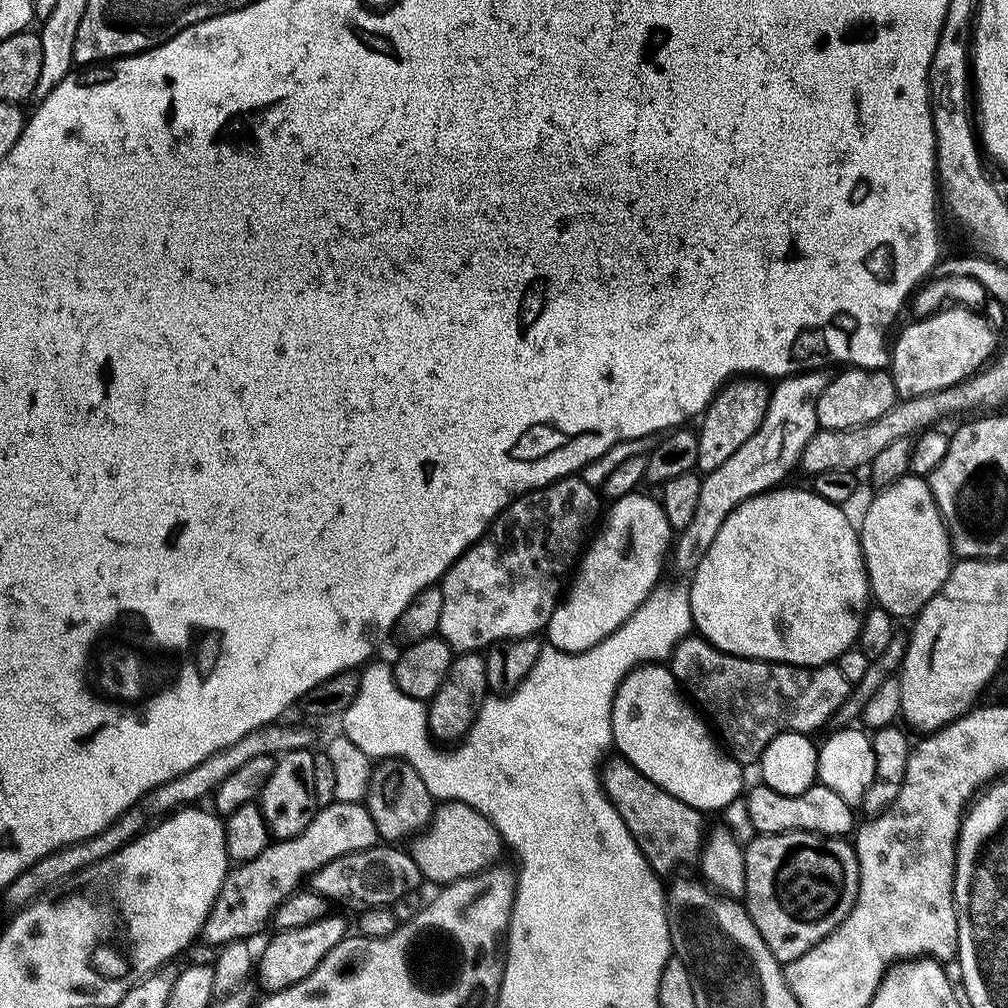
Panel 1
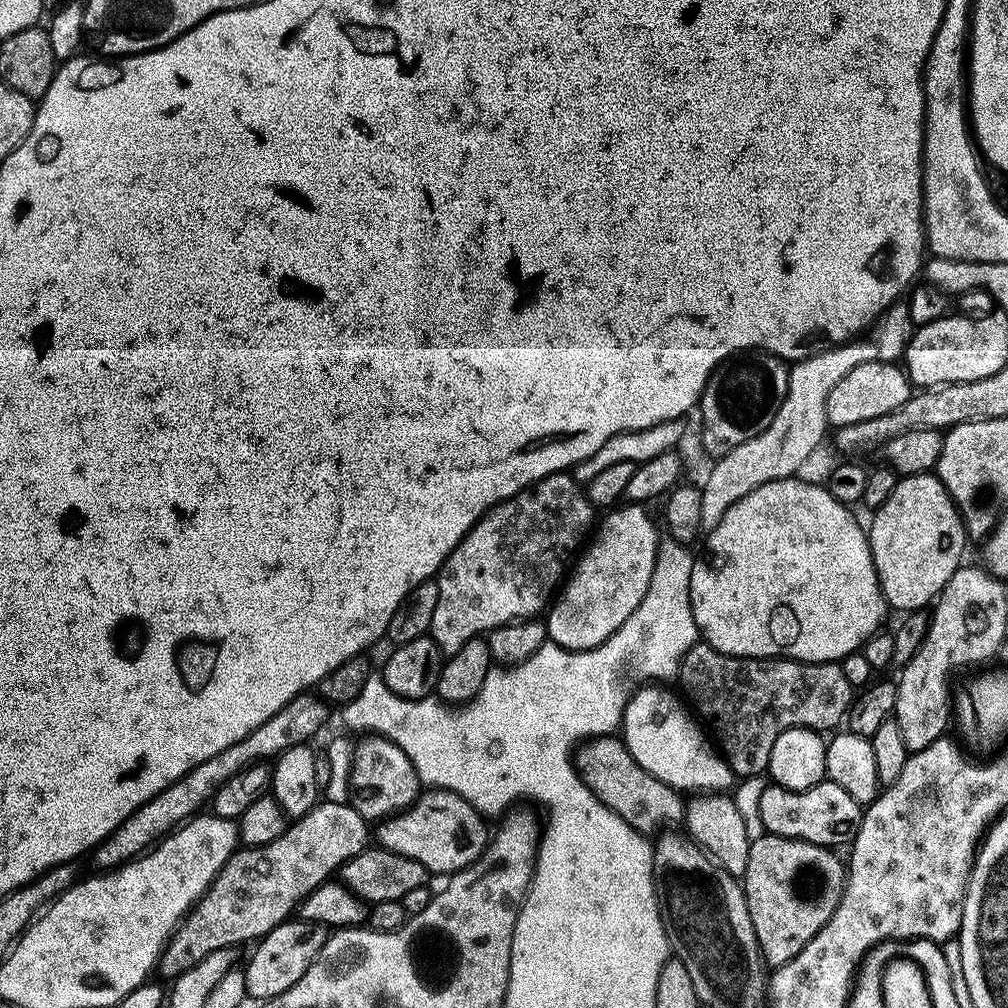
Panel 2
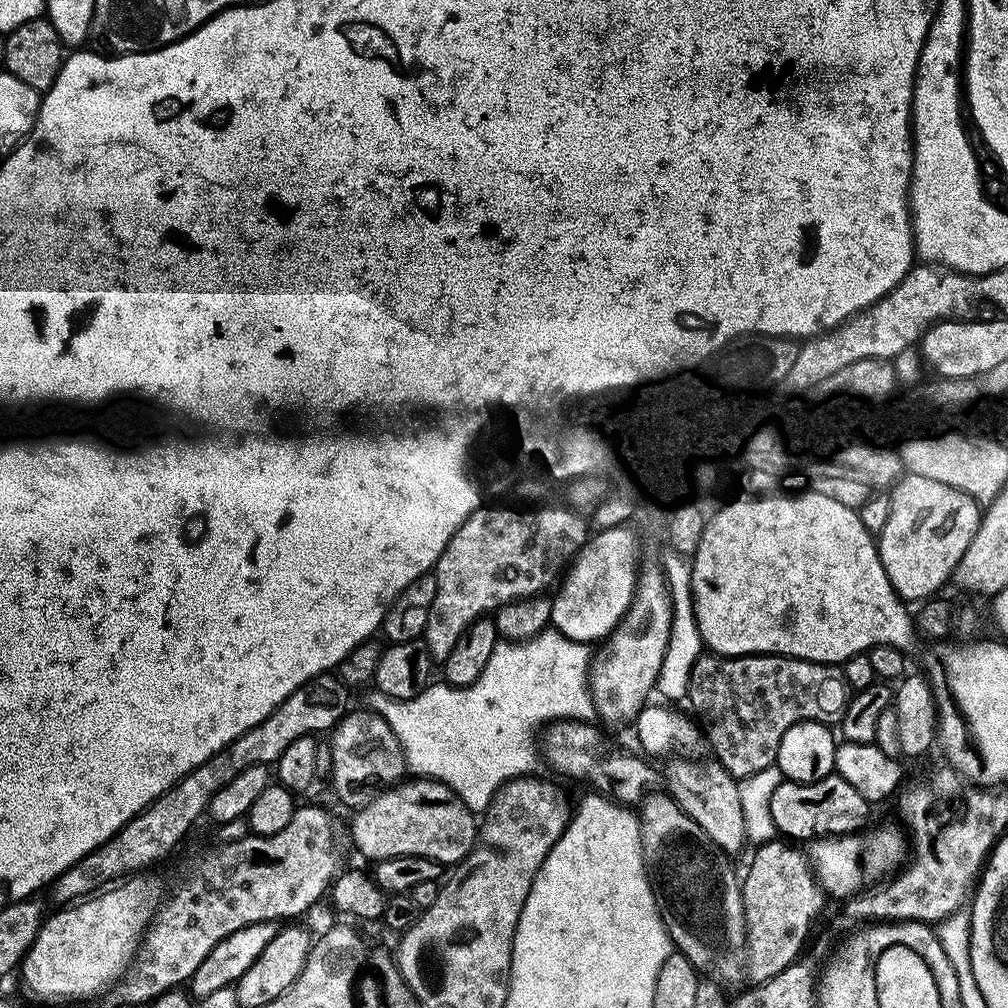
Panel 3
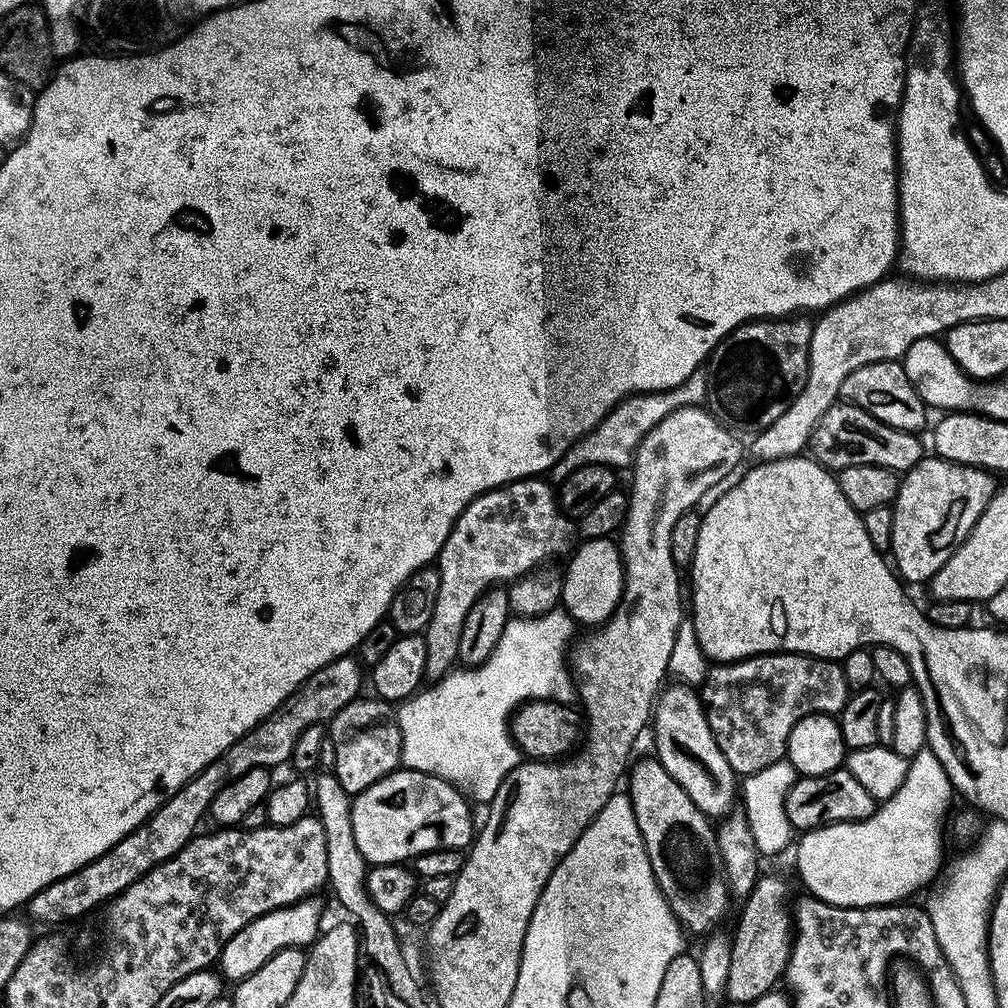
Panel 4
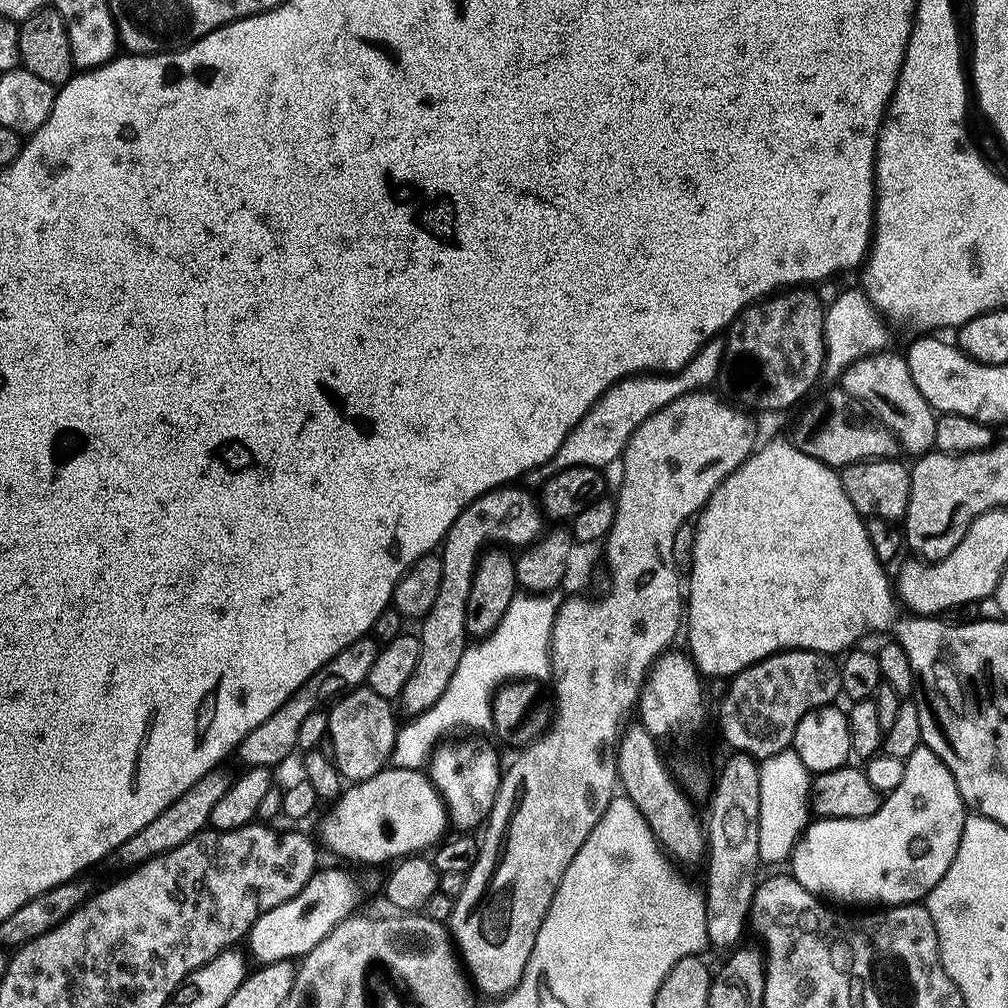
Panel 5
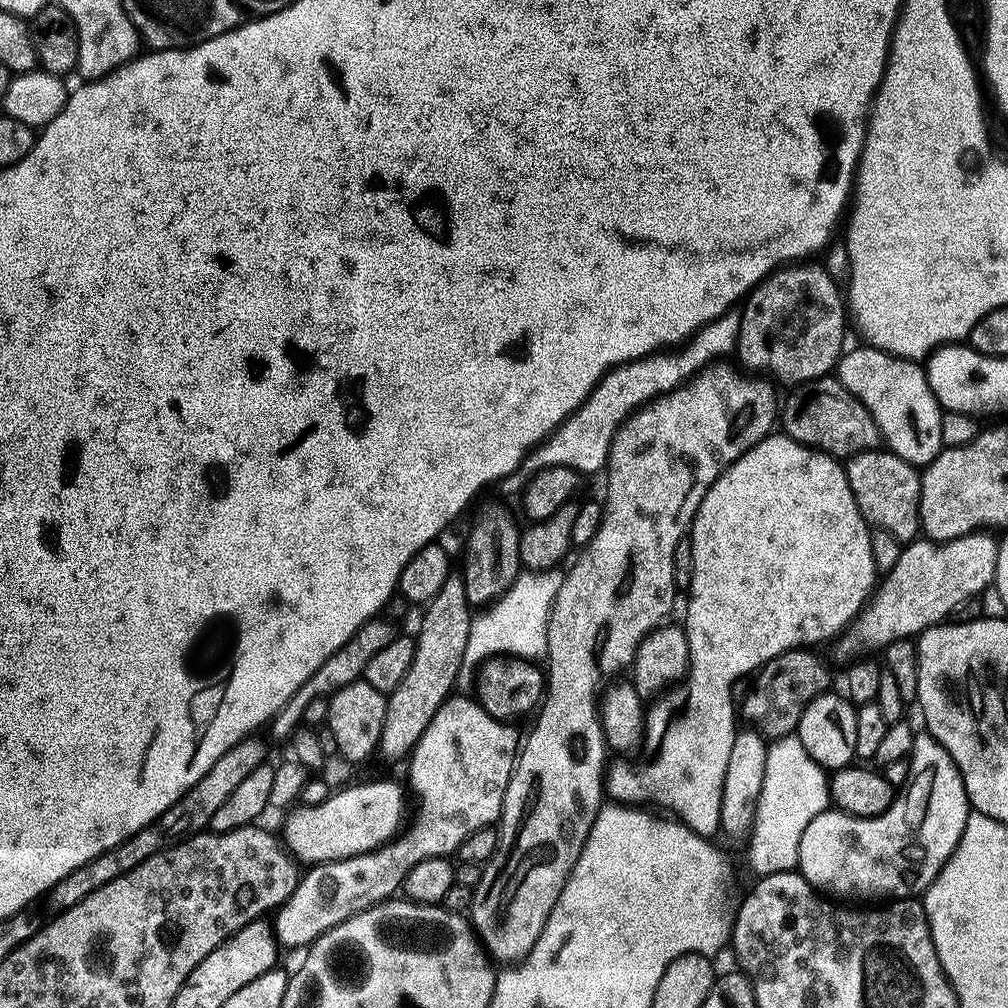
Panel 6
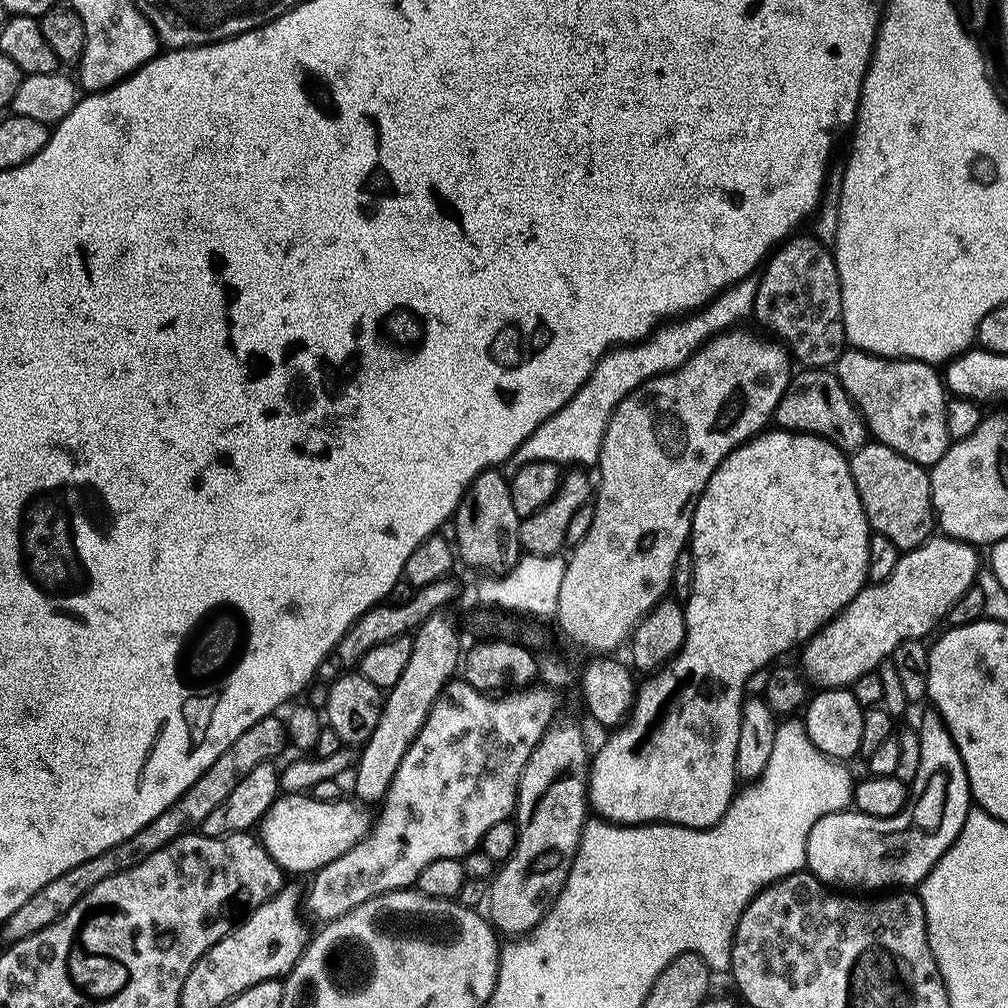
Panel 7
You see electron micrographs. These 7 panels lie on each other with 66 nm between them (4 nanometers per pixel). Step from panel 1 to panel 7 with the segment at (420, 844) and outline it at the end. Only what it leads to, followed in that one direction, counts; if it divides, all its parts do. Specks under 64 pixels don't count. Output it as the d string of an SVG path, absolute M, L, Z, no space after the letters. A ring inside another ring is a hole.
M281 795L270 814L258 829L259 839L264 845L264 849L278 862L278 866L284 869L285 873L309 872L315 874L321 872L326 866L330 866L338 858L350 854L354 846L358 846L368 838L369 832L374 827L374 816L371 816L369 809L364 806L357 806L355 803L347 804L347 799L338 800L317 800L311 795Z

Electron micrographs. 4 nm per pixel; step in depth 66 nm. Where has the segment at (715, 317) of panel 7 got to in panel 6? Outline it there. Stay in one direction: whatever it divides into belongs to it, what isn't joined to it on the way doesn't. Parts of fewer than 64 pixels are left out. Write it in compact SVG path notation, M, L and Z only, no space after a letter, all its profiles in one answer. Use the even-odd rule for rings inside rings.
M733 310L706 325L697 336L683 345L682 350L665 350L612 369L590 394L586 403L569 416L568 421L560 425L539 448L529 452L515 474L500 481L499 491L504 491L508 496L519 497L529 480L547 468L573 468L581 474L603 473L607 469L608 455L618 430L633 414L640 411L645 404L652 403L675 388L681 388L704 368L709 368L711 364L723 361L736 352L736 343L740 341L740 315L739 311Z

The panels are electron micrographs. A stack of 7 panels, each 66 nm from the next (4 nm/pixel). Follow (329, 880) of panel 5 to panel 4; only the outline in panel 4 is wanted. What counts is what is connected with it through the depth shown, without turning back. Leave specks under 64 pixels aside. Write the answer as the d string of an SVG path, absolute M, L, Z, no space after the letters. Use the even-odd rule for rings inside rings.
M309 898L289 908L266 914L258 918L250 926L246 926L228 943L220 953L218 968L224 971L224 976L231 982L239 982L258 974L270 958L287 948L311 949L321 935L320 915L324 908L319 904L319 899Z

